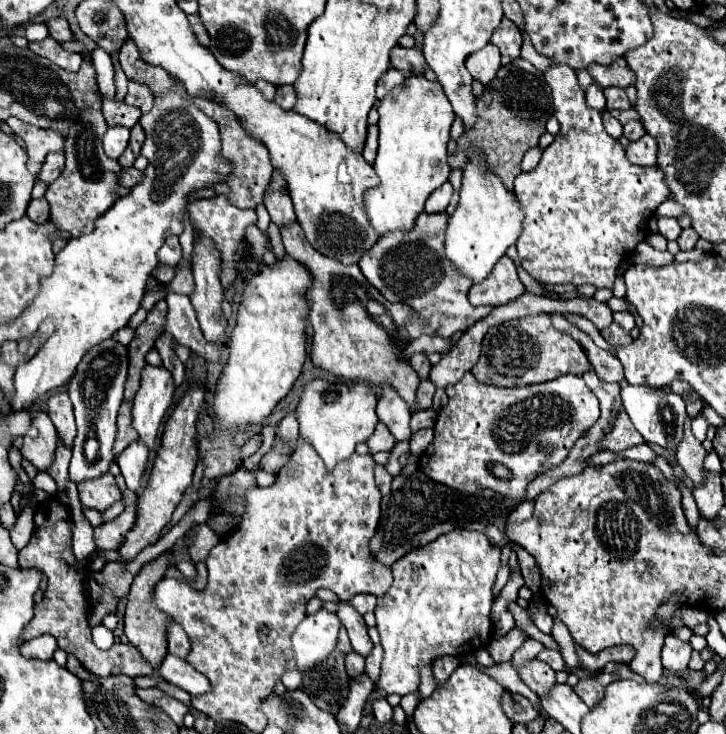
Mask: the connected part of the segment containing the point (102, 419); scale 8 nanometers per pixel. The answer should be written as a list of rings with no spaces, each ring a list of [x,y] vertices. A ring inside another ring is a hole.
[[[107,339],[87,351],[87,355],[77,365],[75,375],[69,381],[69,397],[75,409],[75,421],[77,421],[77,437],[73,445],[73,457],[69,465],[69,477],[75,485],[79,485],[85,479],[95,479],[99,475],[105,475],[115,461],[113,443],[115,443],[115,417],[119,411],[119,405],[123,401],[123,383],[127,379],[127,347],[119,345],[113,339]],[[95,439],[99,443],[97,455],[93,459],[87,459],[85,455],[85,441]]]

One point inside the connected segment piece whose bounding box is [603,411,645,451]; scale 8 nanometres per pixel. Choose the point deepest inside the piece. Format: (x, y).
(623, 435)

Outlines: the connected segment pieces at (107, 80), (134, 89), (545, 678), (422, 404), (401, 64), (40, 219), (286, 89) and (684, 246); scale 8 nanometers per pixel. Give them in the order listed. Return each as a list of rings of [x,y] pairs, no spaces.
[[[95,47],[93,49],[93,65],[96,71],[99,91],[103,93],[103,97],[113,97],[115,95],[115,83],[113,83],[113,63],[111,63],[111,57],[103,49]]]
[[[129,83],[129,91],[125,95],[125,103],[139,107],[141,113],[149,113],[151,107],[153,107],[153,95],[151,95],[149,89],[145,89],[145,85]]]
[[[533,659],[533,661],[525,663],[519,669],[519,677],[537,695],[547,695],[547,691],[555,685],[555,671],[539,659]]]
[[[429,379],[421,381],[419,383],[419,389],[417,389],[417,399],[415,399],[415,411],[421,411],[421,409],[429,409],[431,407],[431,401],[433,401],[433,395],[435,395],[435,387]]]
[[[393,47],[391,49],[391,67],[405,71],[405,73],[417,73],[421,75],[427,69],[427,63],[423,59],[423,53],[417,49],[405,49],[405,47]]]
[[[44,197],[31,199],[26,214],[33,222],[44,223],[50,216],[50,207],[47,200]]]
[[[281,85],[277,87],[277,95],[275,95],[275,103],[281,105],[283,109],[293,109],[297,101],[297,95],[295,95],[295,87],[293,85]]]
[[[689,227],[689,229],[683,229],[683,233],[679,235],[679,239],[677,239],[677,243],[679,243],[679,247],[681,247],[681,251],[691,251],[693,247],[695,247],[695,243],[697,243],[697,239],[699,239],[699,235]]]

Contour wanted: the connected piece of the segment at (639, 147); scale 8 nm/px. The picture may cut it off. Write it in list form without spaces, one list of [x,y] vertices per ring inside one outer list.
[[[645,133],[639,141],[633,141],[627,149],[627,159],[633,165],[655,165],[657,163],[657,141]]]

